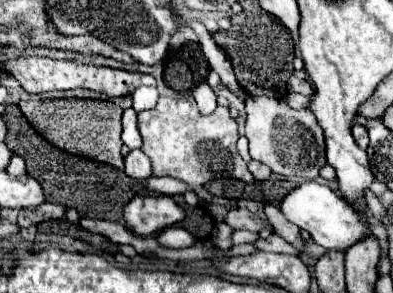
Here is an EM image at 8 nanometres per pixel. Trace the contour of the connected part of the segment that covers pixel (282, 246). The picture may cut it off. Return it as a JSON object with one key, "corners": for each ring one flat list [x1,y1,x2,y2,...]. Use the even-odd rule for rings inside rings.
{"corners":[[272,234,266,240,264,238,256,238,256,242,252,242,258,250,266,250,266,252,284,252,284,254,300,254,296,248,292,248,284,238]]}

